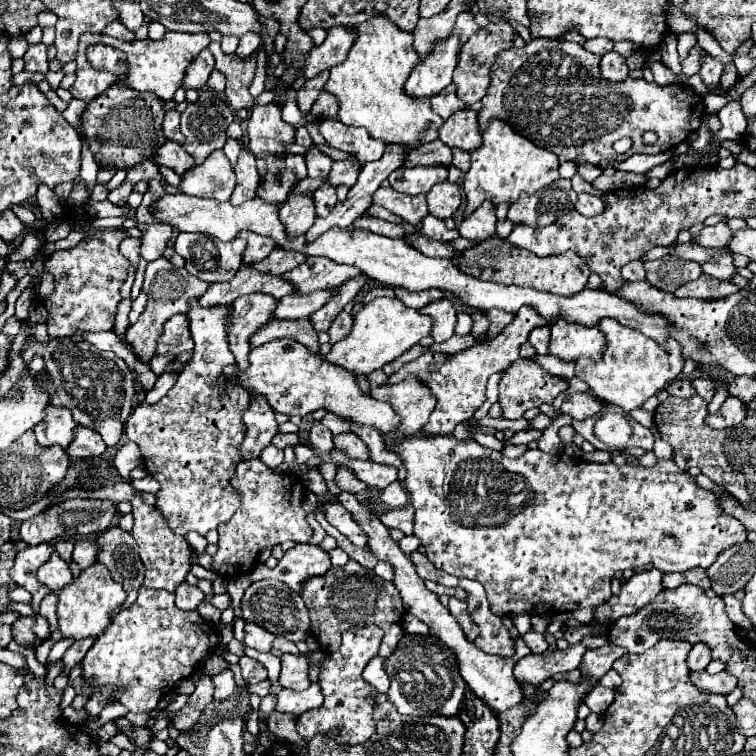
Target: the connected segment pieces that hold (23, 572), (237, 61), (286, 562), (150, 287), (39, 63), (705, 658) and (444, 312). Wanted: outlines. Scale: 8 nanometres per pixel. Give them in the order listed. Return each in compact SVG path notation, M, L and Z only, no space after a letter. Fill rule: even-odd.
M42 543L36 547L26 547L24 551L18 551L14 567L10 569L12 581L32 593L30 607L34 609L34 613L38 613L42 599L50 593L50 589L46 589L46 586L37 580L36 571L40 565L44 565L50 559L52 551L54 551L54 547L48 543Z
M210 41L209 49L212 51L212 55L216 57L216 69L226 77L224 97L226 97L228 105L234 111L252 109L254 97L250 95L248 87L254 79L258 51L254 51L252 57L238 57L236 53L226 55L226 53L222 53L218 41Z
M298 543L294 549L284 553L284 557L278 561L274 569L266 567L264 563L258 563L254 565L254 569L250 569L248 575L252 581L268 579L268 577L280 579L290 589L300 593L302 583L306 583L310 577L324 575L330 567L332 565L330 565L330 557L326 551L322 551L318 545Z
M160 257L152 263L148 263L144 287L142 287L142 291L148 295L148 305L146 305L144 313L140 315L140 319L134 325L130 325L128 333L126 333L126 343L132 345L136 357L142 363L150 363L150 359L156 355L156 343L158 343L158 337L162 335L164 323L176 313L188 313L190 299L200 297L206 289L208 289L206 283L198 281L198 277L190 275L184 267L182 269L174 267L170 263L170 259L166 259L166 257Z
M36 43L30 45L26 55L26 71L30 73L48 73L48 59L46 59L46 45L44 43Z
M696 643L688 655L688 667L690 671L698 671L698 669L706 669L706 665L712 661L710 655L710 647L704 643Z
M438 299L426 307L420 309L420 313L426 313L434 321L434 329L430 331L430 337L434 343L444 343L454 335L456 325L456 309L450 303L450 299Z

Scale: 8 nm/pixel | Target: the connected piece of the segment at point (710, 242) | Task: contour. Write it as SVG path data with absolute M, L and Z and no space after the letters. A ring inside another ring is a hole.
M718 223L714 227L704 227L702 233L698 237L694 237L696 245L702 245L706 249L718 249L722 245L726 245L732 237L732 231L728 229L726 223Z

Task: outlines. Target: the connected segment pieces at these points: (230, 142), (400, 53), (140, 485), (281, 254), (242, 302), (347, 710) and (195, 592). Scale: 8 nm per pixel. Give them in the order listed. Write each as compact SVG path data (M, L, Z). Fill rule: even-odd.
M227 139L222 149L230 160L232 166L236 165L238 160L238 154L240 154L240 145L238 141L234 139Z
M378 15L362 25L352 27L358 37L350 47L346 61L330 69L326 91L338 99L338 121L344 125L364 127L370 137L386 143L400 145L424 145L438 137L438 127L444 123L440 115L430 109L428 99L408 97L404 83L418 61L418 53L412 47L412 33L398 29L390 19Z
M146 475L144 479L138 479L138 481L132 481L132 487L134 489L138 489L138 491L144 491L144 493L158 493L158 489L160 489L160 485L158 485L158 481L154 479L154 477L150 477L150 475Z
M274 249L266 259L252 263L252 267L256 267L262 273L270 273L270 275L284 275L286 271L302 265L308 257L296 251L284 251L284 249Z
M262 293L238 297L238 301L234 301L228 339L230 339L230 351L234 353L240 371L246 371L246 367L250 365L248 363L250 337L258 327L266 325L272 319L276 303L278 301L274 297Z
M366 625L358 631L342 633L342 647L330 653L320 667L319 684L324 693L324 703L318 709L310 709L298 717L298 733L306 741L310 741L316 733L332 733L338 729L338 741L358 745L370 739L376 729L376 721L372 719L374 711L374 687L362 679L362 671L368 661L378 653L382 641L382 629L376 625ZM328 669L328 671L326 671Z
M188 583L178 585L174 595L176 595L176 605L180 609L184 609L184 611L194 611L204 601L204 597L206 597L198 587L188 585Z

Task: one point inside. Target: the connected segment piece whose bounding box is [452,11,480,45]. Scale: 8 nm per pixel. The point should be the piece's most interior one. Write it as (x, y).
(465, 25)

